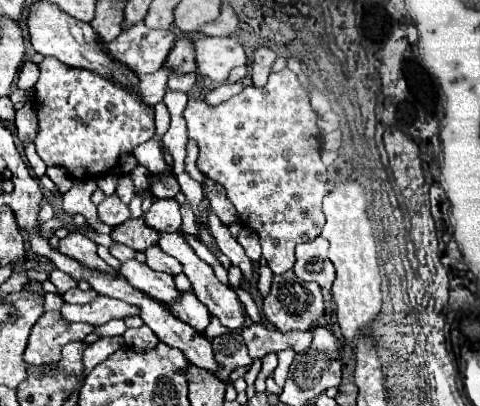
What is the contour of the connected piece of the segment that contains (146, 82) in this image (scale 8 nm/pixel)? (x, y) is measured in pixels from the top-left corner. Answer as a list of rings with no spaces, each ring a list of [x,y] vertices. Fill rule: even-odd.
[[[161,70],[153,76],[139,76],[141,78],[141,94],[147,104],[155,106],[157,102],[163,100],[165,90],[167,90],[167,76],[169,76],[169,72],[165,72],[165,70]]]

